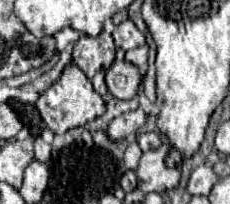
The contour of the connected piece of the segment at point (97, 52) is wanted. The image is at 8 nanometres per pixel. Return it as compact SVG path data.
M100 32L98 36L82 36L74 44L74 64L88 76L94 84L94 90L110 100L110 92L104 84L106 70L114 62L114 40L108 32Z

